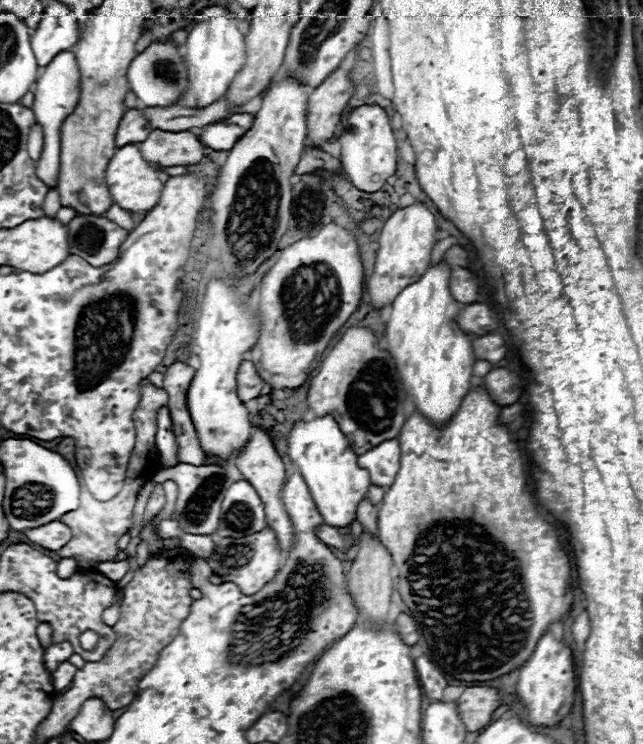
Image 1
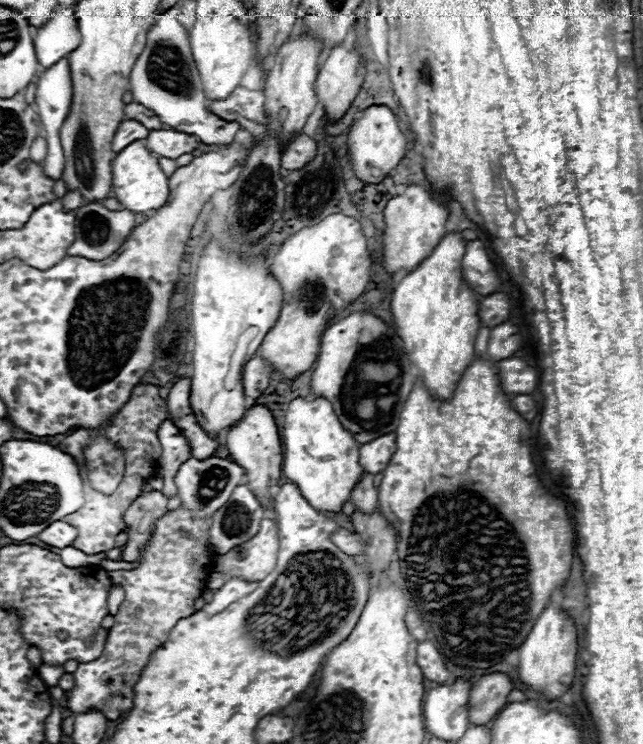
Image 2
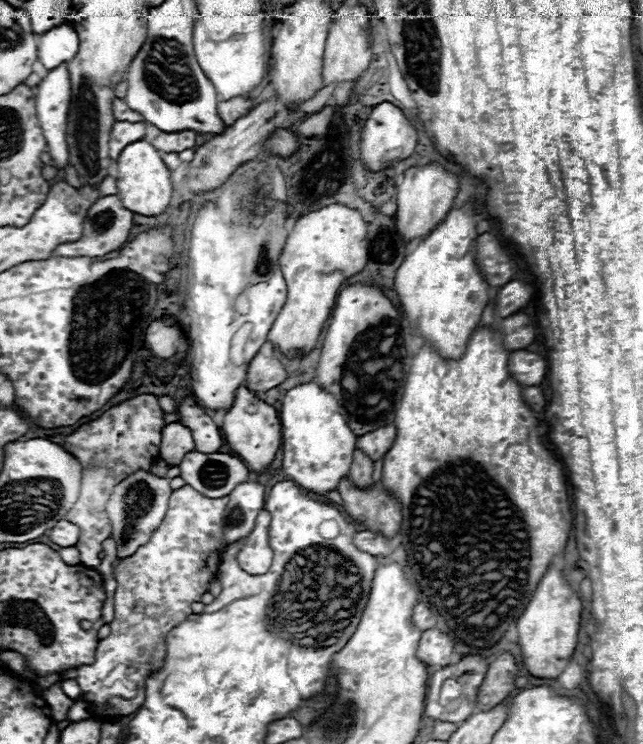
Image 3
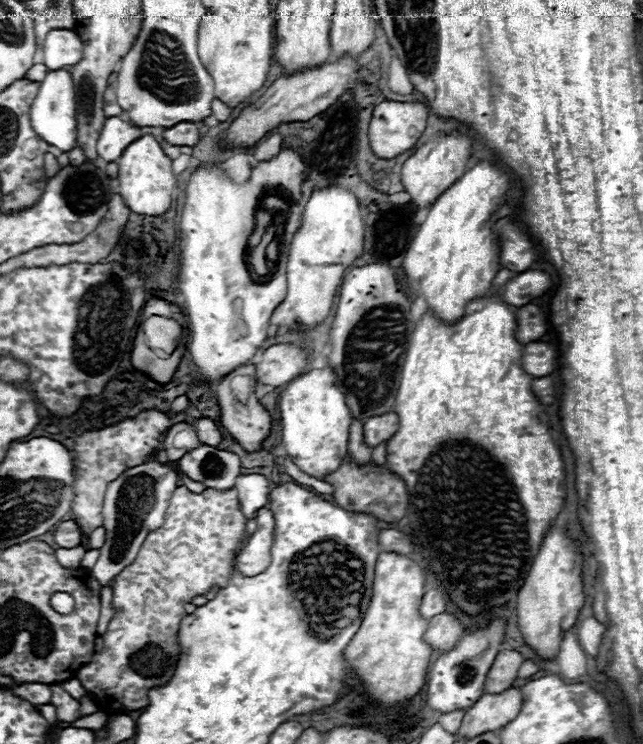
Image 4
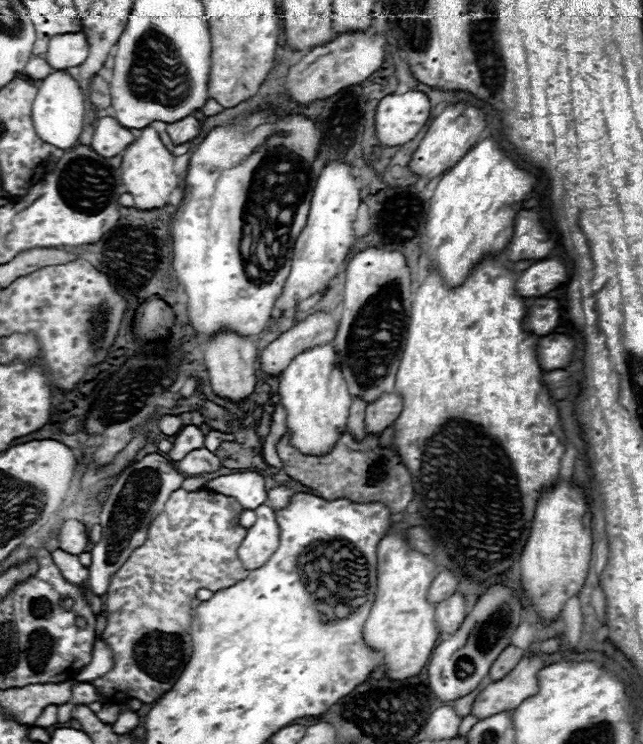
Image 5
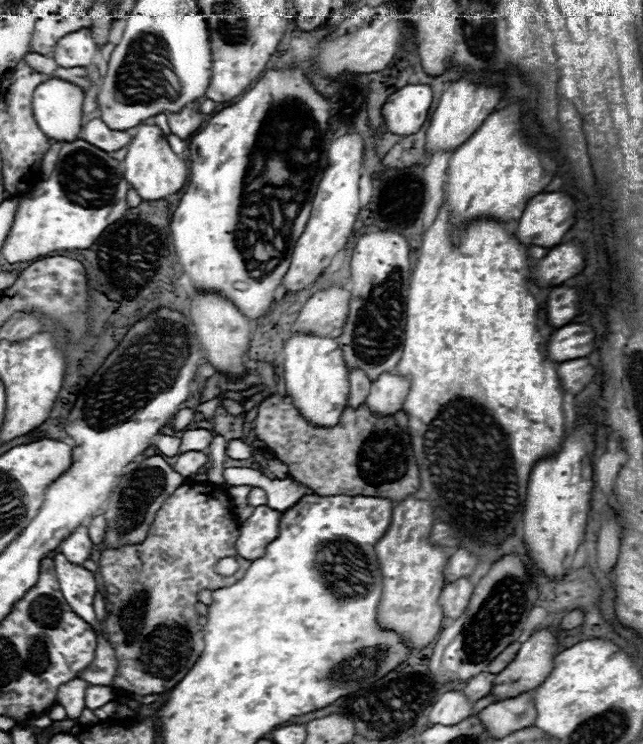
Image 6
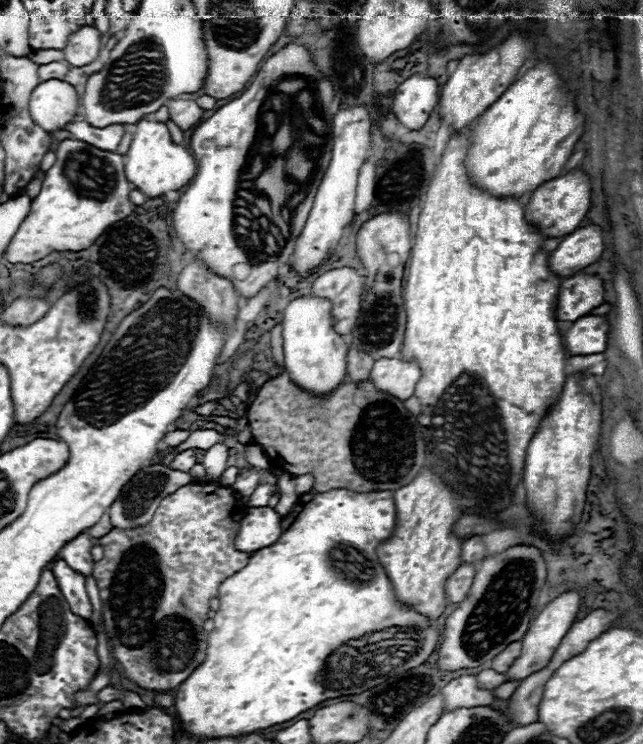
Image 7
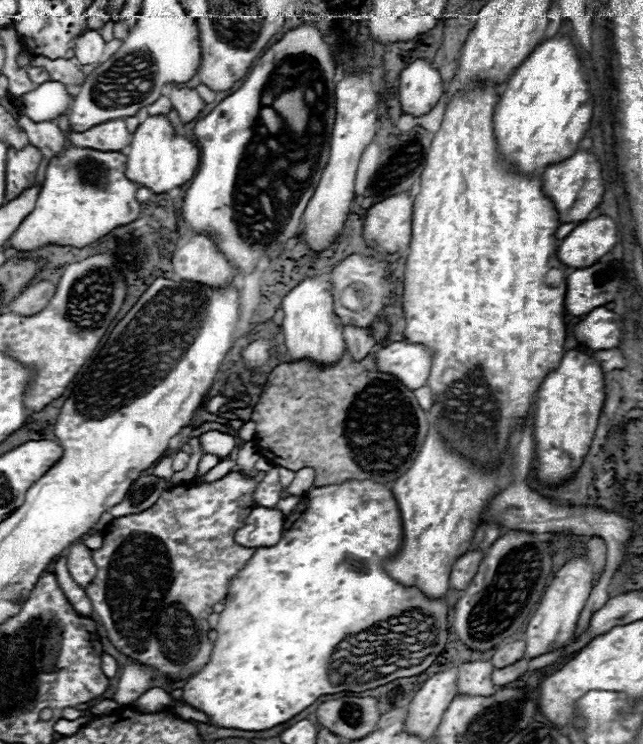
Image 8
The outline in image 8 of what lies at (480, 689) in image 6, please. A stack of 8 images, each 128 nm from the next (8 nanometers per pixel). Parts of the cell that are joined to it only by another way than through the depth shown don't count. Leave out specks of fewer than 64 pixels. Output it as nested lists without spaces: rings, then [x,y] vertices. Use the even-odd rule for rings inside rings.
[[[524,658],[510,664],[510,666],[506,666],[506,668],[496,668],[492,672],[492,684],[494,686],[504,686],[508,682],[514,682],[526,672],[526,668],[528,668],[528,660],[524,660]]]

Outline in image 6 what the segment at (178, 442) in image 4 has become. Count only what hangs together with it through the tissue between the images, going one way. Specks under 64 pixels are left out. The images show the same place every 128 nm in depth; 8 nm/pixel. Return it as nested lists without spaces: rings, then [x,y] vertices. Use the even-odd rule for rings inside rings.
[[[196,428],[196,430],[186,430],[182,434],[182,440],[180,440],[180,454],[184,452],[190,452],[190,450],[206,450],[212,442],[212,434],[204,428]]]

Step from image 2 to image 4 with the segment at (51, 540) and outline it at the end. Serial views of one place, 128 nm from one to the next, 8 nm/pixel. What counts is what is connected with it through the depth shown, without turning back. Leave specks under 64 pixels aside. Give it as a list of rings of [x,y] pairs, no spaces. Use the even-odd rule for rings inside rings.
[[[66,520],[60,522],[56,532],[54,532],[54,540],[60,548],[74,548],[82,544],[82,530],[78,528],[78,524],[74,520]]]

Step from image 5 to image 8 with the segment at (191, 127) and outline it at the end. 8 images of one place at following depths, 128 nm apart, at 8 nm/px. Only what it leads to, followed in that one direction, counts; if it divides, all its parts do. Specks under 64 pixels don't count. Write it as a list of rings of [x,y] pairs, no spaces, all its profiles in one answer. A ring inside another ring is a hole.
[[[176,88],[176,90],[172,90],[172,94],[168,98],[172,102],[172,108],[178,112],[178,116],[184,124],[194,120],[206,106],[202,102],[202,98],[196,94],[196,90],[188,90],[188,88]]]

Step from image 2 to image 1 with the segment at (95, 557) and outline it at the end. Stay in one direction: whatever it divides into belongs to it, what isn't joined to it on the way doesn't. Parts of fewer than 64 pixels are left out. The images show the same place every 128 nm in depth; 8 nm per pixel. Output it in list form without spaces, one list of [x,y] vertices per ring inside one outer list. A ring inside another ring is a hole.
[[[70,558],[70,560],[60,560],[60,562],[58,562],[58,576],[60,576],[60,578],[70,578],[76,570],[78,570],[78,564],[76,564],[74,558]]]

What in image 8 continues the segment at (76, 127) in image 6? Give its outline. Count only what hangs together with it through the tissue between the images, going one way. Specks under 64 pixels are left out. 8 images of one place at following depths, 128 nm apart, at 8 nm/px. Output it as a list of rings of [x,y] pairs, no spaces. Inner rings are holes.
[[[46,82],[22,96],[22,112],[32,122],[52,122],[70,108],[72,96],[62,82]]]

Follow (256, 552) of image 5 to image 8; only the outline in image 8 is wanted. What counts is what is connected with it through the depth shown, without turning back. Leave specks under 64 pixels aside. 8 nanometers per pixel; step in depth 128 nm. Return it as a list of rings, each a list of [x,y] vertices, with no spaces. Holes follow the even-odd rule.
[[[254,508],[244,526],[236,532],[236,542],[244,548],[274,546],[282,536],[284,514],[276,508]]]

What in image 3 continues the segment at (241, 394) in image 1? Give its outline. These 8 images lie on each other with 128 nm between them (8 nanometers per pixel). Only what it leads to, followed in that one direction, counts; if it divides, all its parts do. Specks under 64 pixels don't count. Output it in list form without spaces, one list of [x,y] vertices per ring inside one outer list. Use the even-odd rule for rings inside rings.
[[[256,354],[250,362],[246,386],[256,392],[266,392],[286,380],[286,370],[276,358],[266,358],[262,354]]]

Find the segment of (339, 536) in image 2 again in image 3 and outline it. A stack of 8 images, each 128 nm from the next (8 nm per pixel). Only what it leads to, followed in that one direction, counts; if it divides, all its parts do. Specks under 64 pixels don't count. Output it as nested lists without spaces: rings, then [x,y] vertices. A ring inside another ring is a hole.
[[[368,530],[358,532],[352,542],[354,542],[354,546],[356,546],[358,550],[368,552],[368,554],[372,554],[372,556],[386,556],[386,554],[392,552],[392,548],[388,546],[388,540],[384,540],[380,534],[372,534],[372,532],[368,532]]]

